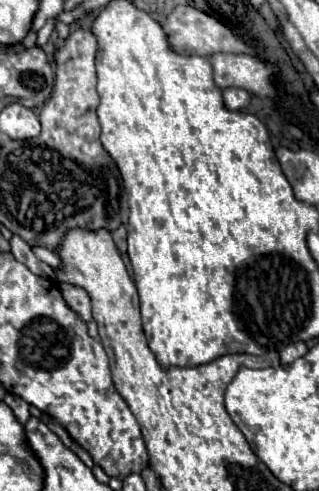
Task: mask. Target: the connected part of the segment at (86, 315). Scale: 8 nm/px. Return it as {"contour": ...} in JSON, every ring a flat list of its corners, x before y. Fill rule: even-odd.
{"contour":[[60,284,60,290,62,290,62,296,64,296,66,304,80,316,80,320,90,322,92,314,90,314,90,298,88,298,88,294,84,290,72,286,72,284]]}

